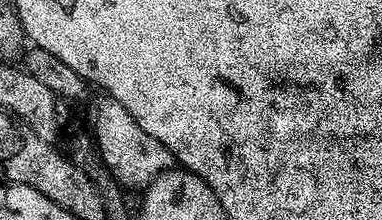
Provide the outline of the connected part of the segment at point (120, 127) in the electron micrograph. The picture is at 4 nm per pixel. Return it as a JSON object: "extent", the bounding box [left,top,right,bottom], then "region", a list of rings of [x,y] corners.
{"extent":[94,99,174,187],"region":[[[104,99],[101,103],[100,110],[96,113],[94,140],[106,167],[121,186],[147,187],[158,175],[173,168],[174,158],[171,151],[162,143],[158,143],[158,139],[146,135],[146,131],[138,127],[134,115],[130,115],[130,111],[126,111],[126,107],[122,107],[117,101]]]}

